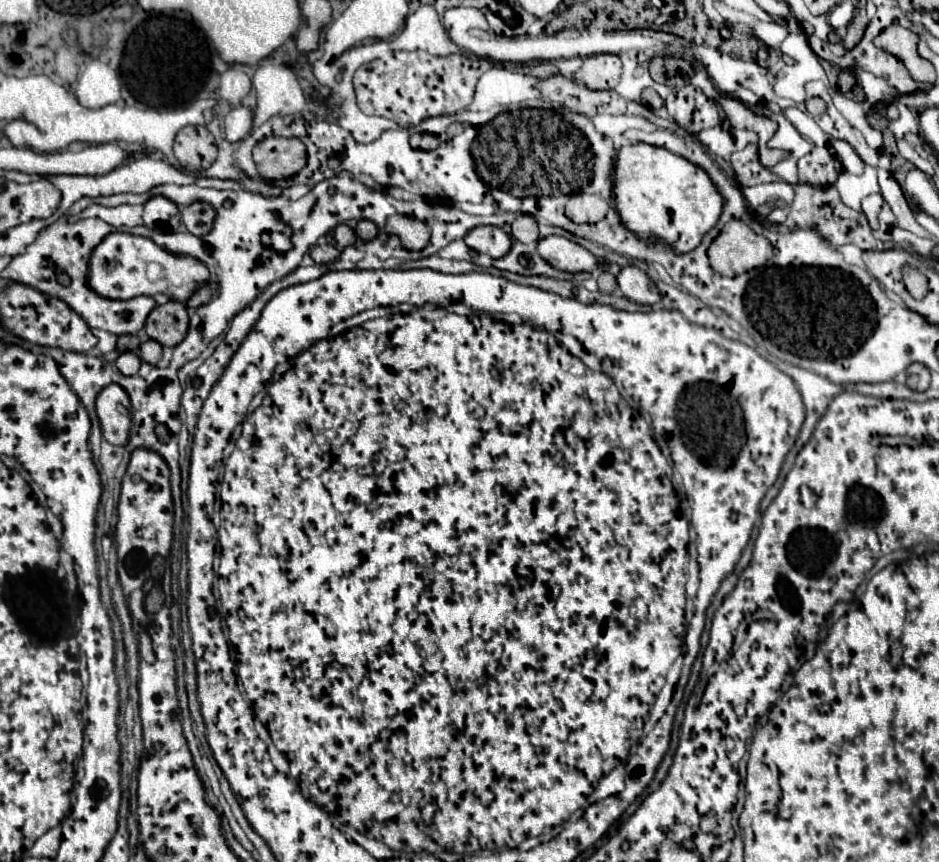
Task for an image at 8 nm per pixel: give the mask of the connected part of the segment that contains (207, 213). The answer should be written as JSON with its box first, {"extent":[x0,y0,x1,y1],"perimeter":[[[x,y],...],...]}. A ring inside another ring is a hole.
{"extent":[180,201,216,237],"perimeter":[[[204,201],[184,205],[180,213],[182,213],[182,223],[186,225],[186,229],[198,237],[204,237],[212,229],[214,217],[216,217],[214,207]]]}

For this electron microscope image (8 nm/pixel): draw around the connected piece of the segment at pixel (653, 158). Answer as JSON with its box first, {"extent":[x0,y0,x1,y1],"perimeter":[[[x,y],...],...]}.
{"extent":[612,143,722,253],"perimeter":[[[636,143],[618,149],[612,183],[614,207],[622,225],[644,241],[662,241],[676,253],[698,247],[722,213],[722,195],[714,189],[708,173],[662,147]]]}

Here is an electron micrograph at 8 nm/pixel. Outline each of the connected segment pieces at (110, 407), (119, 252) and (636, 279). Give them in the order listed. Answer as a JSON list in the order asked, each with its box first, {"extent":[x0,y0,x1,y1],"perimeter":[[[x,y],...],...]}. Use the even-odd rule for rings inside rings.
[{"extent":[96,385,130,445],"perimeter":[[[120,385],[104,387],[96,397],[96,413],[102,435],[112,445],[126,445],[130,433],[130,399]]]},{"extent":[88,233,210,303],"perimeter":[[[110,233],[92,253],[88,285],[102,297],[108,299],[132,299],[140,295],[166,293],[174,301],[186,303],[196,287],[210,281],[210,271],[206,265],[190,255],[176,255],[158,247],[148,237],[136,237],[128,233]]]},{"extent":[618,265,662,307],"perimeter":[[[628,265],[620,271],[618,287],[620,287],[620,291],[626,299],[630,299],[634,303],[640,303],[640,305],[654,307],[662,301],[660,291],[654,285],[654,281],[634,265]]]}]

